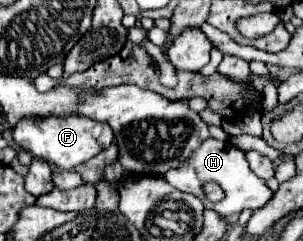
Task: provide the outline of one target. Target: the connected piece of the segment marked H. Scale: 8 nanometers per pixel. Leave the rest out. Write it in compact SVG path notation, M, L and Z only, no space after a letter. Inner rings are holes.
M213 137L205 139L185 161L181 167L177 169L169 169L167 173L161 175L161 179L165 179L167 183L171 183L175 189L179 191L185 191L185 193L191 193L195 197L199 197L203 201L203 205L207 209L213 209L217 211L221 217L233 217L237 213L241 213L243 209L251 207L253 211L263 207L271 197L273 197L273 191L265 185L263 179L259 179L251 169L249 169L249 163L245 159L245 153L239 151L237 147L233 147L229 141L217 141ZM205 183L217 183L225 197L219 201L219 203L211 203L207 197L205 197L205 191L203 191L203 185Z

